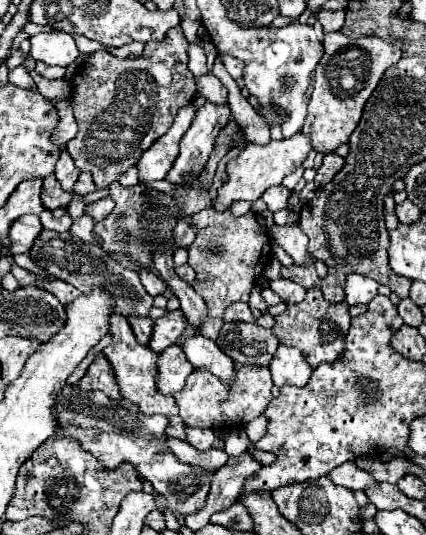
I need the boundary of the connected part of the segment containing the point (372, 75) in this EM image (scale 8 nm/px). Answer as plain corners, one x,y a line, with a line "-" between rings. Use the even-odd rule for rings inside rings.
341,31
325,33
325,55
317,65
317,77
315,77
315,89
309,101
309,115
303,125
303,133
311,135
315,151
329,153
337,149
339,145
347,143
351,131
357,127
363,105
379,85
379,79
383,73
395,65
403,51
403,41
387,41
377,35
365,35
365,37
349,37

